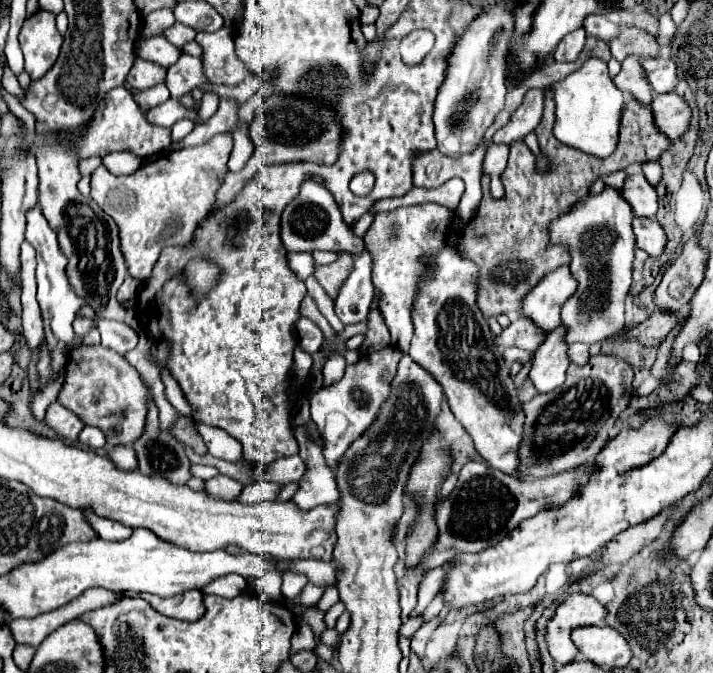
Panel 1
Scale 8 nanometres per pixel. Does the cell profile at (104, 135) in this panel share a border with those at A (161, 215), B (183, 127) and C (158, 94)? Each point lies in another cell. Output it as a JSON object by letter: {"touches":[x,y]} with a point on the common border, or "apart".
{"A":{"touches":[155,156]},"B":{"touches":[171,135]},"C":{"touches":[137,103]}}

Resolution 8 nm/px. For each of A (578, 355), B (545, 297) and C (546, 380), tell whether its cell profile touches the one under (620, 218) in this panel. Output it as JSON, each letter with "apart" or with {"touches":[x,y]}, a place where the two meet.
{"A":{"touches":[580,342]},"B":{"touches":[570,295]},"C":{"touches":[566,333]}}

